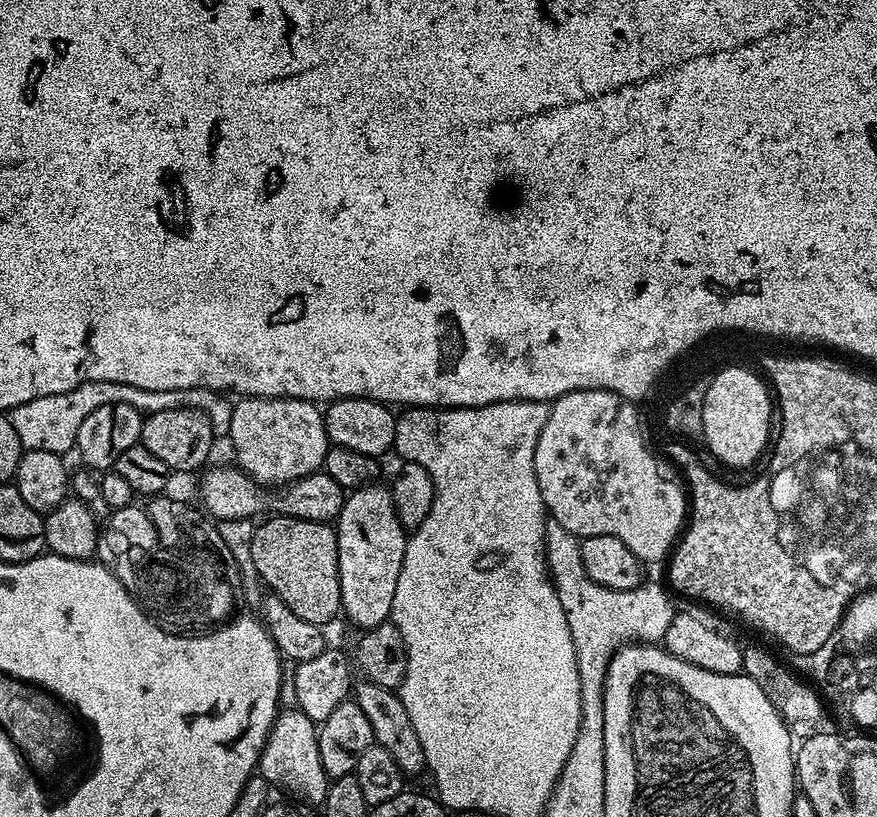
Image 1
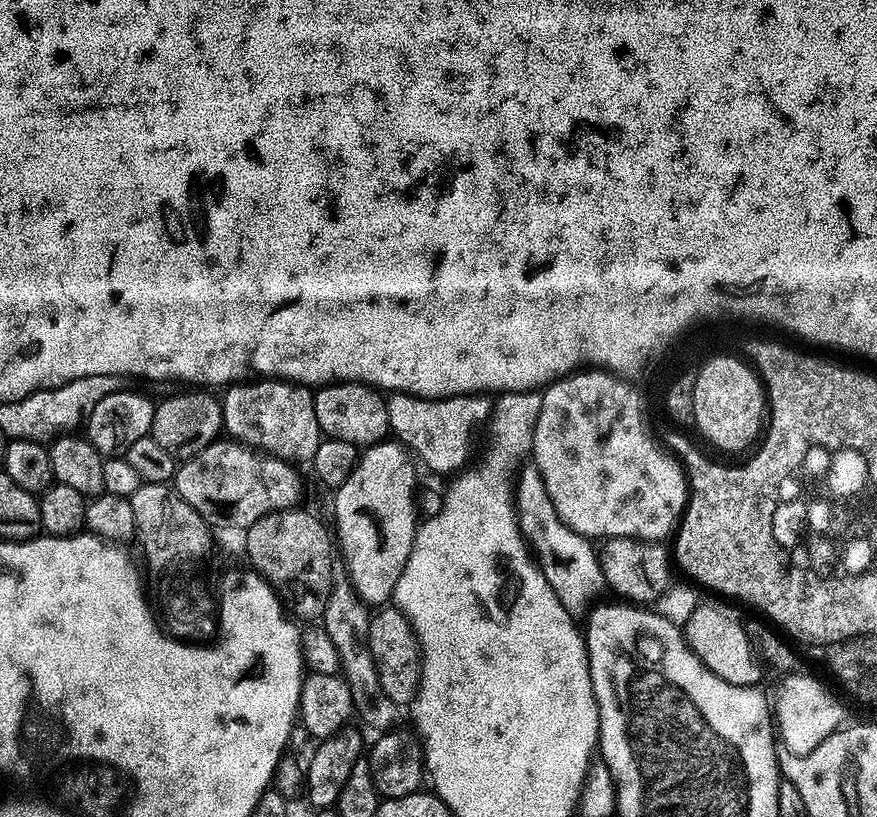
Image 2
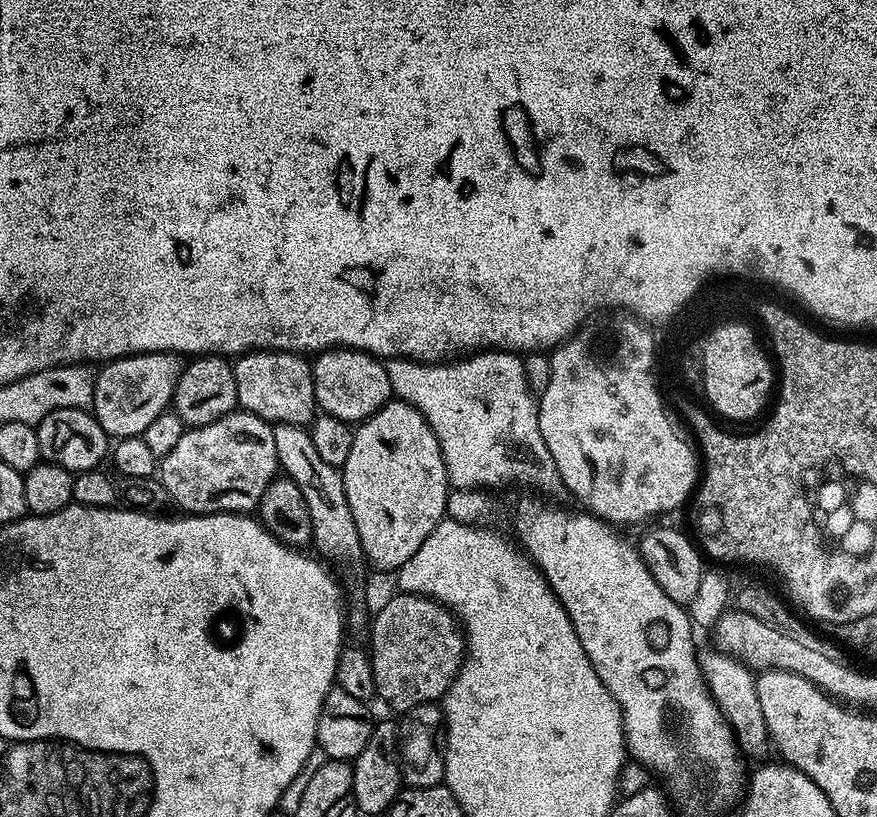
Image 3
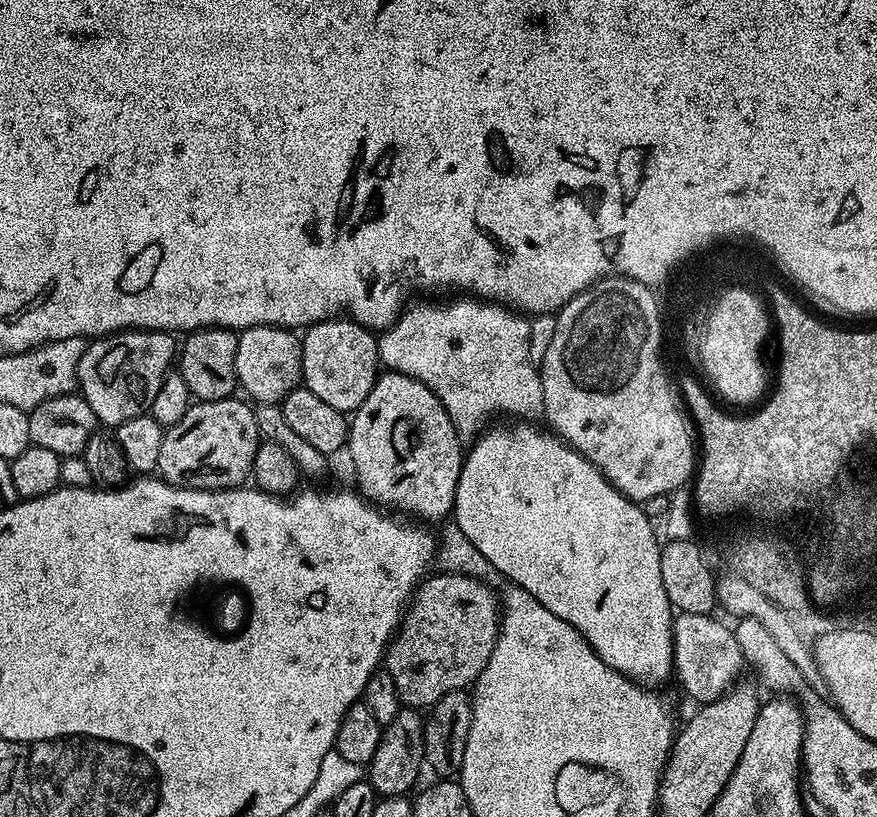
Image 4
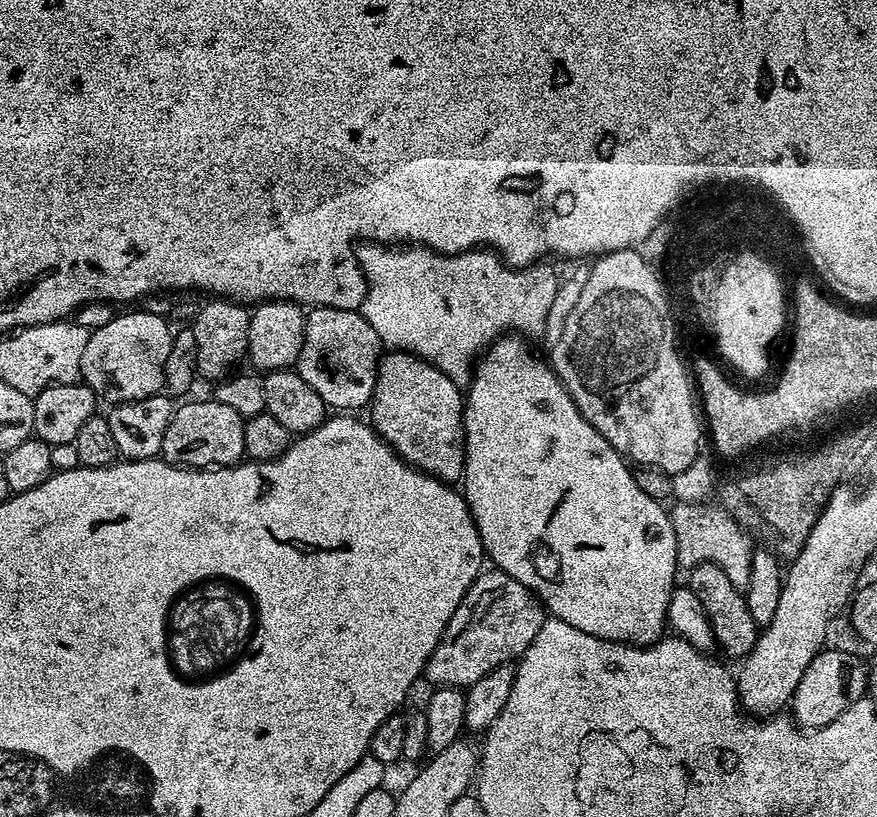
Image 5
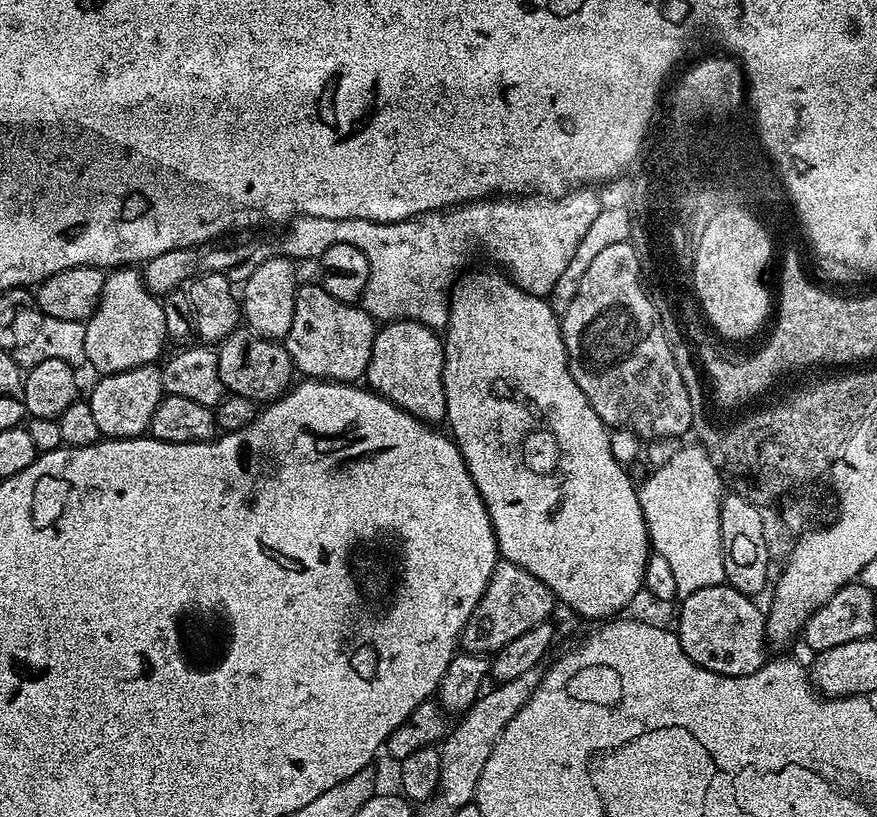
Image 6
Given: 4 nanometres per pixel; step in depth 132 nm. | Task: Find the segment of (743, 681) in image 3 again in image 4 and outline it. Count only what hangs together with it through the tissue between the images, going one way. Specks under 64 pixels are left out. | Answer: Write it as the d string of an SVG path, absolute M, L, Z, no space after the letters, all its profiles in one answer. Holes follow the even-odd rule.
M681 612L675 615L672 624L673 667L685 692L695 703L708 703L735 687L739 674L744 670L744 656L738 646L735 631L706 614Z

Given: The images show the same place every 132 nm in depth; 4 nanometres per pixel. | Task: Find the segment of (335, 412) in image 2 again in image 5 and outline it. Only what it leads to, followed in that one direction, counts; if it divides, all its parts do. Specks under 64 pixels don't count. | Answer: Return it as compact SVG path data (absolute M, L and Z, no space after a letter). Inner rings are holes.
M313 307L305 315L302 350L294 368L329 409L360 410L356 408L365 407L372 399L382 345L374 326L359 311L328 307Z

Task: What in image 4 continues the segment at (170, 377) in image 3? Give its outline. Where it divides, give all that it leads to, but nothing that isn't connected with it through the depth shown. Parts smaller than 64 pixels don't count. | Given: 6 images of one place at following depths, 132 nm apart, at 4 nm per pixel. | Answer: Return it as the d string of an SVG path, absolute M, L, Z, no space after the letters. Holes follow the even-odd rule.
M127 328L124 332L111 332L109 336L95 337L85 347L82 358L78 362L79 395L83 396L90 410L94 410L96 419L101 425L115 426L122 422L130 422L130 418L138 418L149 411L177 356L178 340L170 332L151 332L148 328Z

